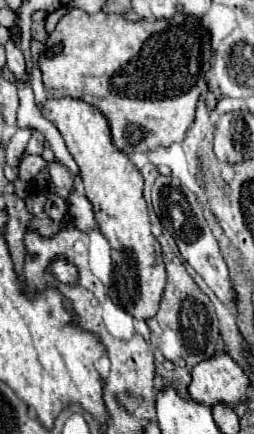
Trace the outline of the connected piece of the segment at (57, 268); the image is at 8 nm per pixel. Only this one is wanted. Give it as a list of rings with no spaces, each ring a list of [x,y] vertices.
[[[62,258],[54,260],[54,262],[50,264],[50,270],[52,270],[52,274],[54,274],[60,282],[66,282],[66,284],[76,282],[76,278],[78,278],[76,266],[70,264],[70,262],[66,262],[66,260],[62,260]]]

